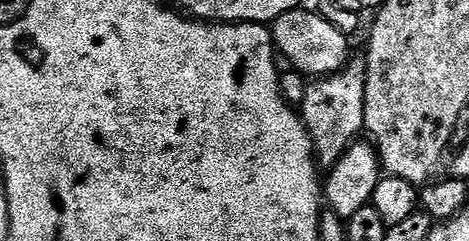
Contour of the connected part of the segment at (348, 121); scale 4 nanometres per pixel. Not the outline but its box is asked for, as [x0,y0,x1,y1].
[301,58,366,168]

